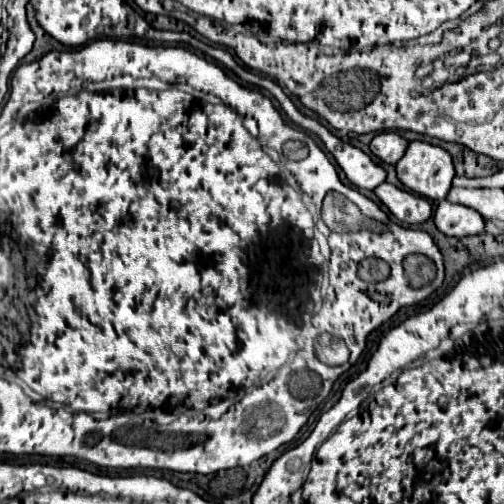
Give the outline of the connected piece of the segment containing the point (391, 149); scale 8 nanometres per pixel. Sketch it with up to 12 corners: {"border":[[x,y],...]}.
{"border":[[379,132],[369,148],[387,164],[397,164],[407,142],[397,132]]}

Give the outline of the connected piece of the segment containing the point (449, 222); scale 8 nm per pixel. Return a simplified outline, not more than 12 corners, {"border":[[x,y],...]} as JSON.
{"border":[[439,202],[435,226],[447,236],[485,232],[469,206]]}

